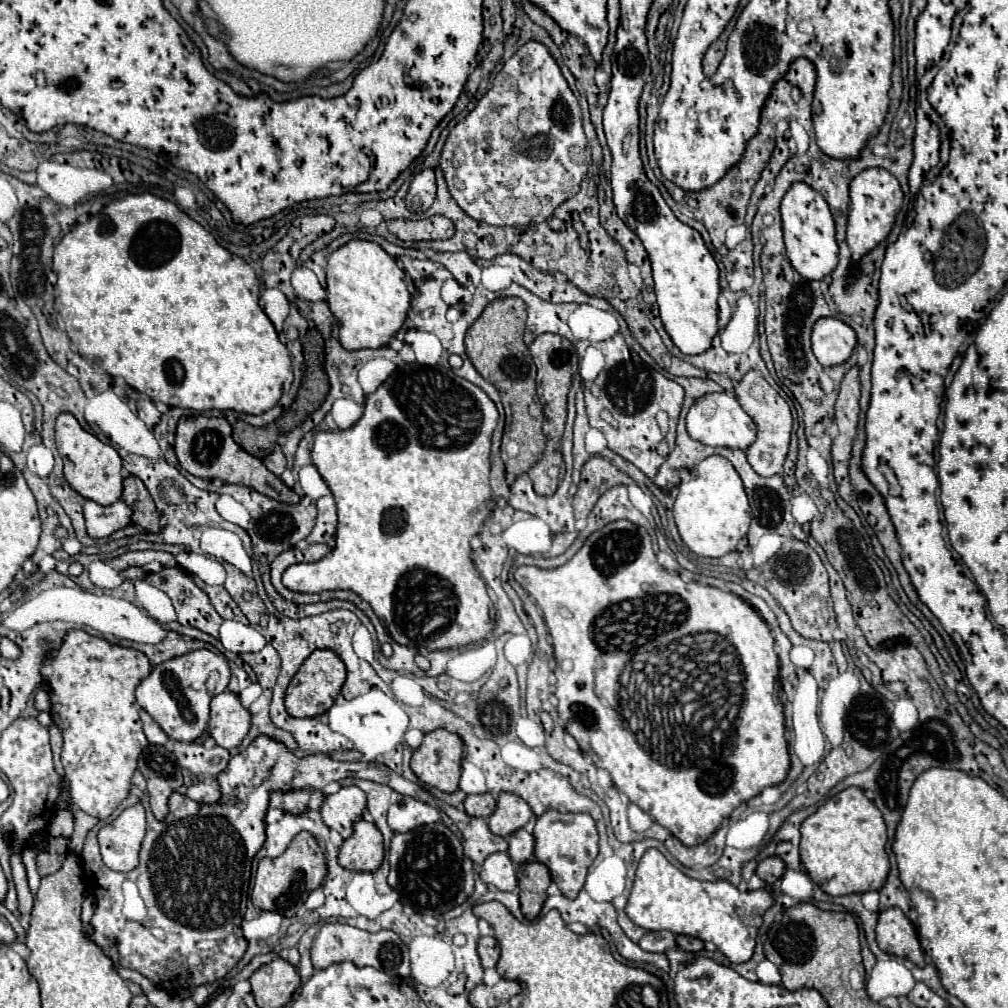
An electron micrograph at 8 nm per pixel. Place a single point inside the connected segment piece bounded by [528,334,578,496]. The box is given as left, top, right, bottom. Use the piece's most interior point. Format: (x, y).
(556, 359)

